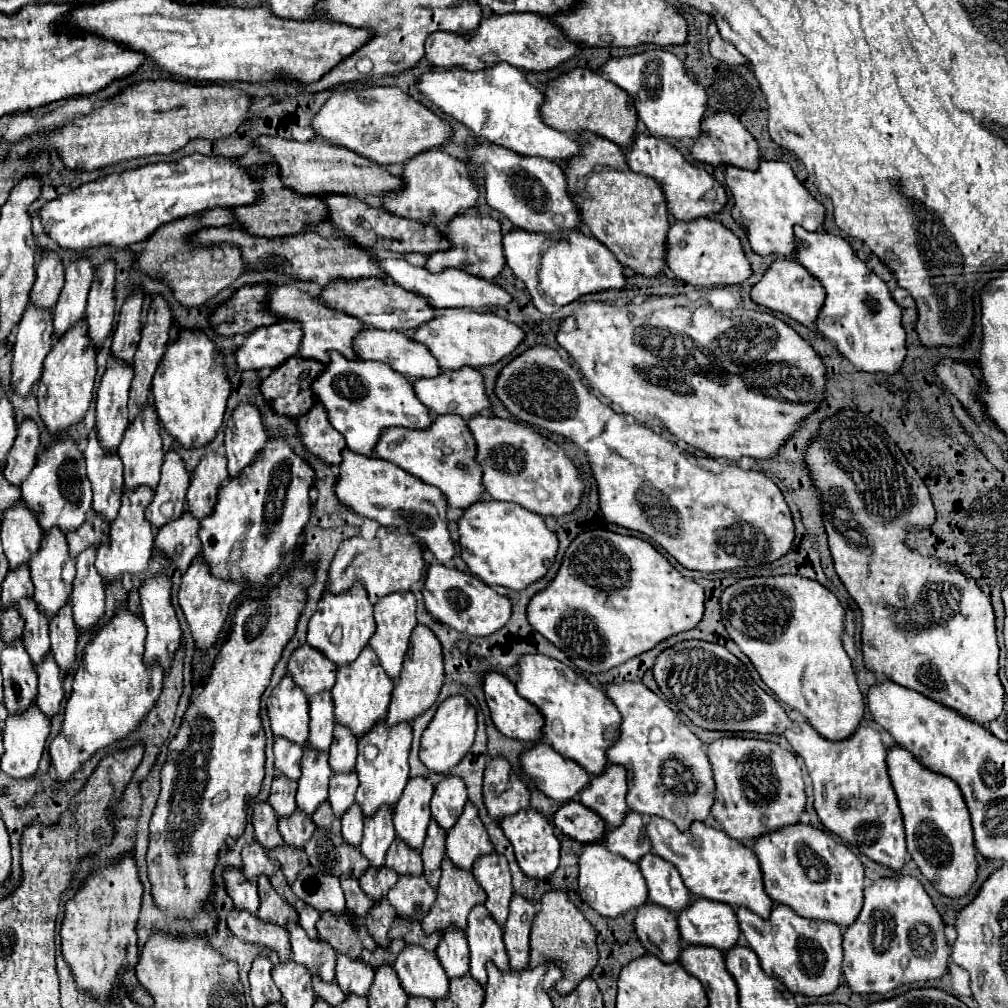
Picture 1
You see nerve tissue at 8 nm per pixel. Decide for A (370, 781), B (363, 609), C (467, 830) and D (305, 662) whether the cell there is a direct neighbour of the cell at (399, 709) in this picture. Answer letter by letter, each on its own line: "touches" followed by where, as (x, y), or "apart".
A: touches (396, 723)
B: apart
C: apart
D: apart

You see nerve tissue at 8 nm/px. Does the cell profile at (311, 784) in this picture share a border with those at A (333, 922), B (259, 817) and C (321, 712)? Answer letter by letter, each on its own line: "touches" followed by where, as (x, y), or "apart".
A: apart
B: apart
C: touches (316, 749)

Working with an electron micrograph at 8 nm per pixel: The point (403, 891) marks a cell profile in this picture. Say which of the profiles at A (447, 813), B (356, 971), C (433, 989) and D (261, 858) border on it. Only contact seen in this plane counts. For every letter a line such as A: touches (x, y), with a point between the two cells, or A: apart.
A: apart
B: apart
C: apart
D: apart

